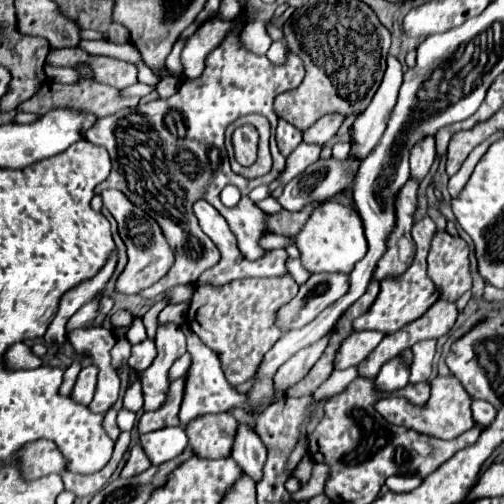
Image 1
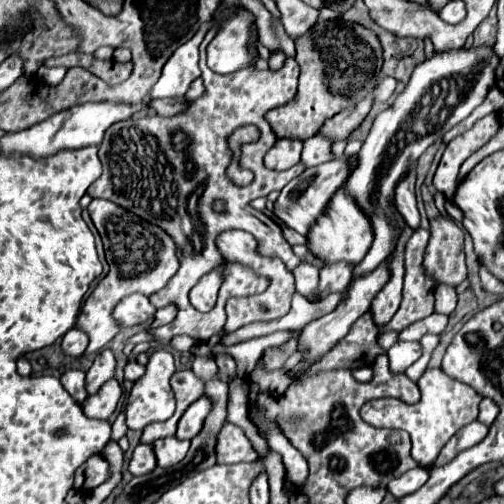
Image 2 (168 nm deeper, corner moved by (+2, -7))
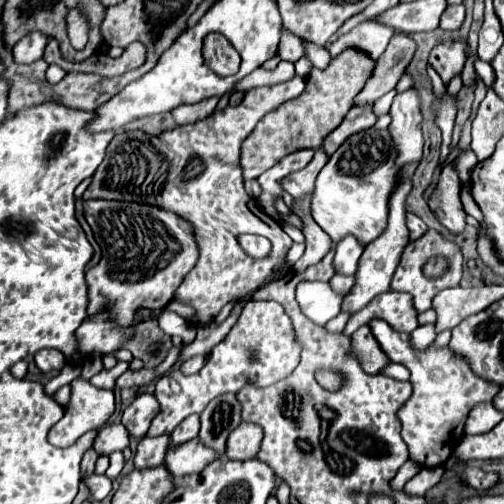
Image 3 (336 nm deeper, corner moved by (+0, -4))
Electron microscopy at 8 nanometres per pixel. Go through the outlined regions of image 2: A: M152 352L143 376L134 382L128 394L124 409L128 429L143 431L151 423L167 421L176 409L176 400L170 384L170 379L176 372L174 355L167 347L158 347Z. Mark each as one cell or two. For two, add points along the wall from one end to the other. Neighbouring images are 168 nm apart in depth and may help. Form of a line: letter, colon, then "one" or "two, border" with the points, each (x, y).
A: one

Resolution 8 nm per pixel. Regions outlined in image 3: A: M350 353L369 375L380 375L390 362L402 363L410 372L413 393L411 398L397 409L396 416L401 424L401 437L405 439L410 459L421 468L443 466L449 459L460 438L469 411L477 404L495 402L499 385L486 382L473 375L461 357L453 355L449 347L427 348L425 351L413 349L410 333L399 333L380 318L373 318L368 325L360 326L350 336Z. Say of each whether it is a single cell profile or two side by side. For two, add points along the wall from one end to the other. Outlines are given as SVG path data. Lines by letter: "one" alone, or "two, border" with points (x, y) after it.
A: two, border (368, 325), (367, 327), (370, 332), (390, 361)

